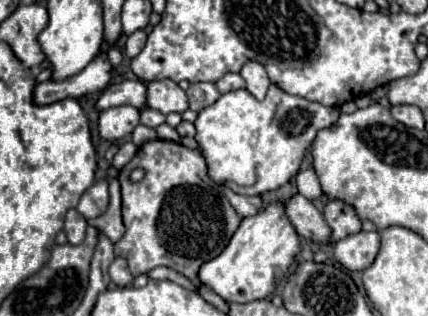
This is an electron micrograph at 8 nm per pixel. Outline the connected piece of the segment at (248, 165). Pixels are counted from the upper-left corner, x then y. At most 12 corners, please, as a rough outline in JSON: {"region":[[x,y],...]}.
{"region":[[270,84],[196,118],[210,178],[264,194],[296,176],[338,106]]}

